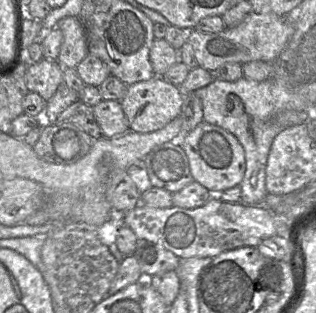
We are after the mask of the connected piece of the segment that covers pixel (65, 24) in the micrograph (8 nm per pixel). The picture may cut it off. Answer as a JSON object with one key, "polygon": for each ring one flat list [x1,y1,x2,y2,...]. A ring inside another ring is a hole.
{"polygon":[[77,16,62,18,56,27,63,34,58,61,62,67,76,68,88,54,86,30]]}

